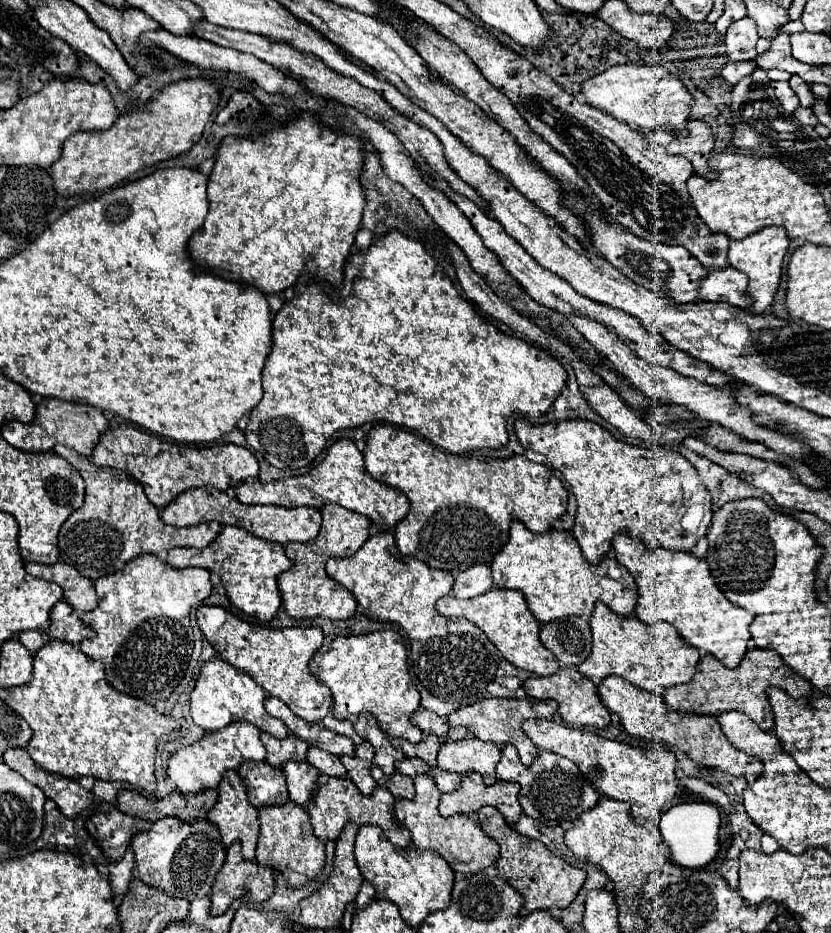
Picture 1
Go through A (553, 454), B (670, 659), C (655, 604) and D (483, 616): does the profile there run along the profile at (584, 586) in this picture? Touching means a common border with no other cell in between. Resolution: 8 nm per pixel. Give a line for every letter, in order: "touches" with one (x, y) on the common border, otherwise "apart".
A: touches (582, 553)
B: touches (610, 610)
C: touches (633, 579)
D: touches (525, 601)

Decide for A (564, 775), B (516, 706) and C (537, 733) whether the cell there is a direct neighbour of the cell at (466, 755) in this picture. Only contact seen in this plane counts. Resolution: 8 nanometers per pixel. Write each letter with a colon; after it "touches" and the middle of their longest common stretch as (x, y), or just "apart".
A: touches (496, 765)
B: touches (485, 741)
C: apart

